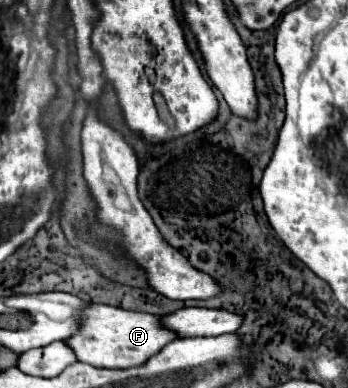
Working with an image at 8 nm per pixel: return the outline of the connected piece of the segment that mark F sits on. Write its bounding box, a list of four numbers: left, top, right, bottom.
[66,305,178,369]

